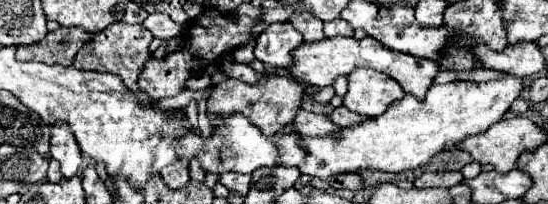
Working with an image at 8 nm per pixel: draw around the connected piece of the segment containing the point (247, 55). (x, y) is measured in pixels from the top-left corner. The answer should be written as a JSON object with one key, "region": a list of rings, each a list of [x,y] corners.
{"region":[[[251,40],[249,44],[237,48],[237,50],[233,52],[233,62],[239,62],[239,64],[251,64],[251,62],[255,60],[255,56],[253,56],[253,42],[255,42],[255,40]]]}

